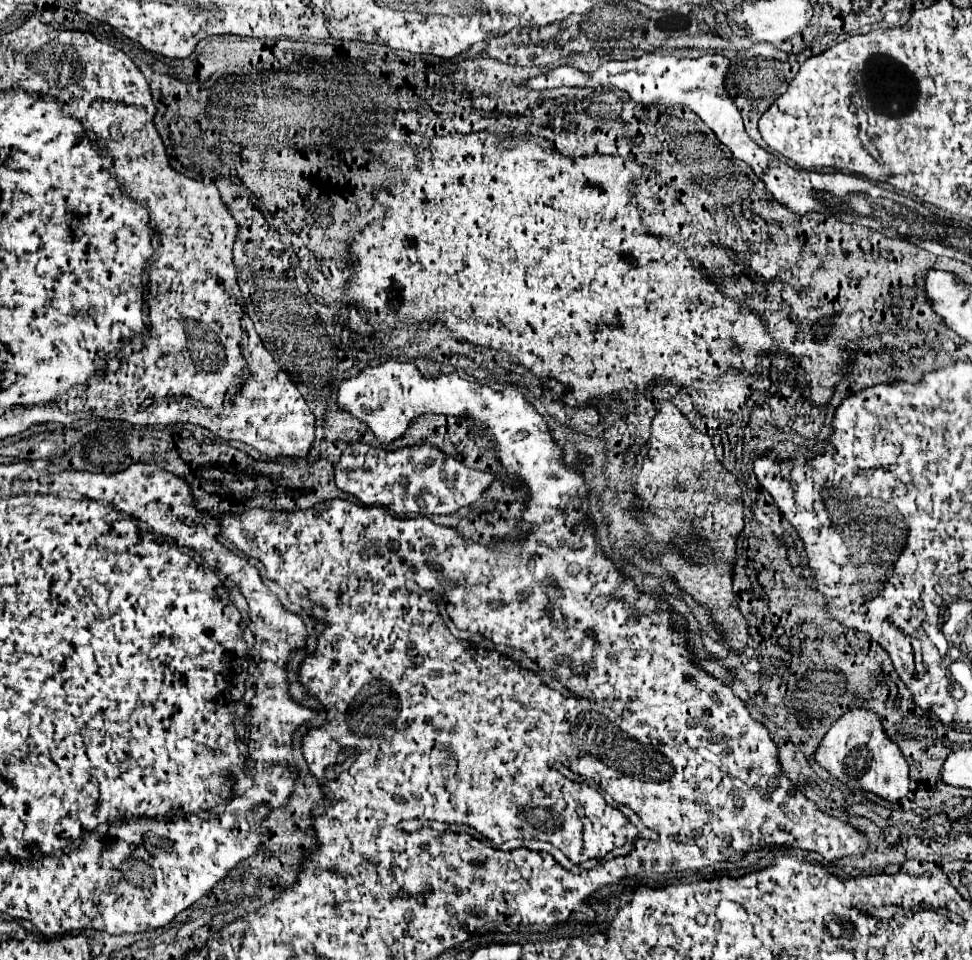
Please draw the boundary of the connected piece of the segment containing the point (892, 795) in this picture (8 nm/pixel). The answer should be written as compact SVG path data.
M852 709L832 723L816 749L816 763L852 789L864 789L890 803L900 801L910 789L908 763L894 741L888 739L880 719L866 709Z

